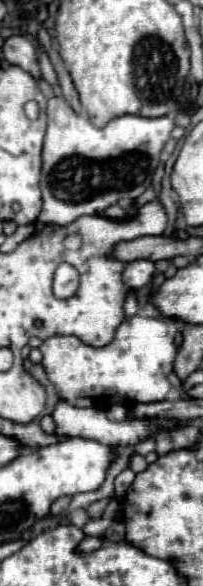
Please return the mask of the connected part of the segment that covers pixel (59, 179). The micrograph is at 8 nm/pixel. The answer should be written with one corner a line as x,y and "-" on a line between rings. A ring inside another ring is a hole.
62,96
48,100
48,130
42,150
42,198
44,208
38,216
38,222
48,226
68,226
80,216
104,214
106,208
116,204
122,198
138,198
150,184
154,170
160,164
160,152
170,140
174,130
174,118
170,114
160,118
144,118
134,114
124,114
110,120
104,128
96,128
84,114
76,114

